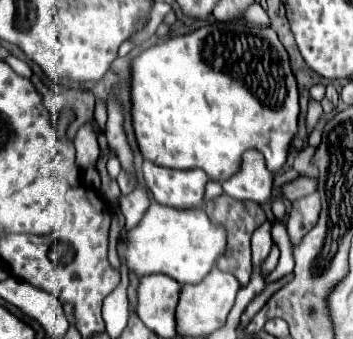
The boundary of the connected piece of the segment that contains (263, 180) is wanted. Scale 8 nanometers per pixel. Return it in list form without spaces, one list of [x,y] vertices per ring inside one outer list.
[[[249,150],[243,156],[241,170],[235,174],[235,178],[223,182],[223,190],[231,198],[255,200],[259,204],[271,200],[271,186],[273,186],[273,174],[265,168],[263,156],[255,150]]]

